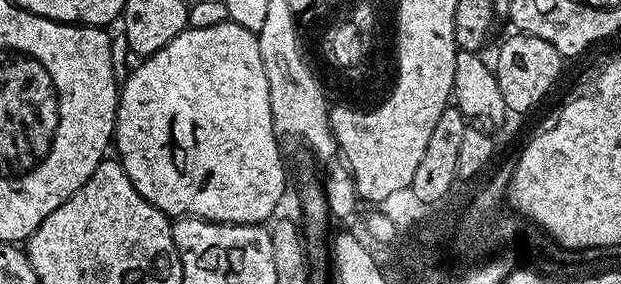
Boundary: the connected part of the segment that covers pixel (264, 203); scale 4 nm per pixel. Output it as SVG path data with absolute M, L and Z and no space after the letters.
M218 24L204 28L188 28L169 46L157 50L146 57L131 72L127 81L122 81L119 88L119 108L115 112L115 135L113 148L117 153L119 165L129 174L129 182L157 210L161 210L169 218L180 216L200 216L202 220L216 220L218 224L263 224L276 215L275 207L283 200L283 191L287 188L287 172L283 169L283 156L279 153L280 137L275 131L273 114L269 106L269 82L265 78L265 66L261 66L261 50L259 37L254 32L232 24Z

